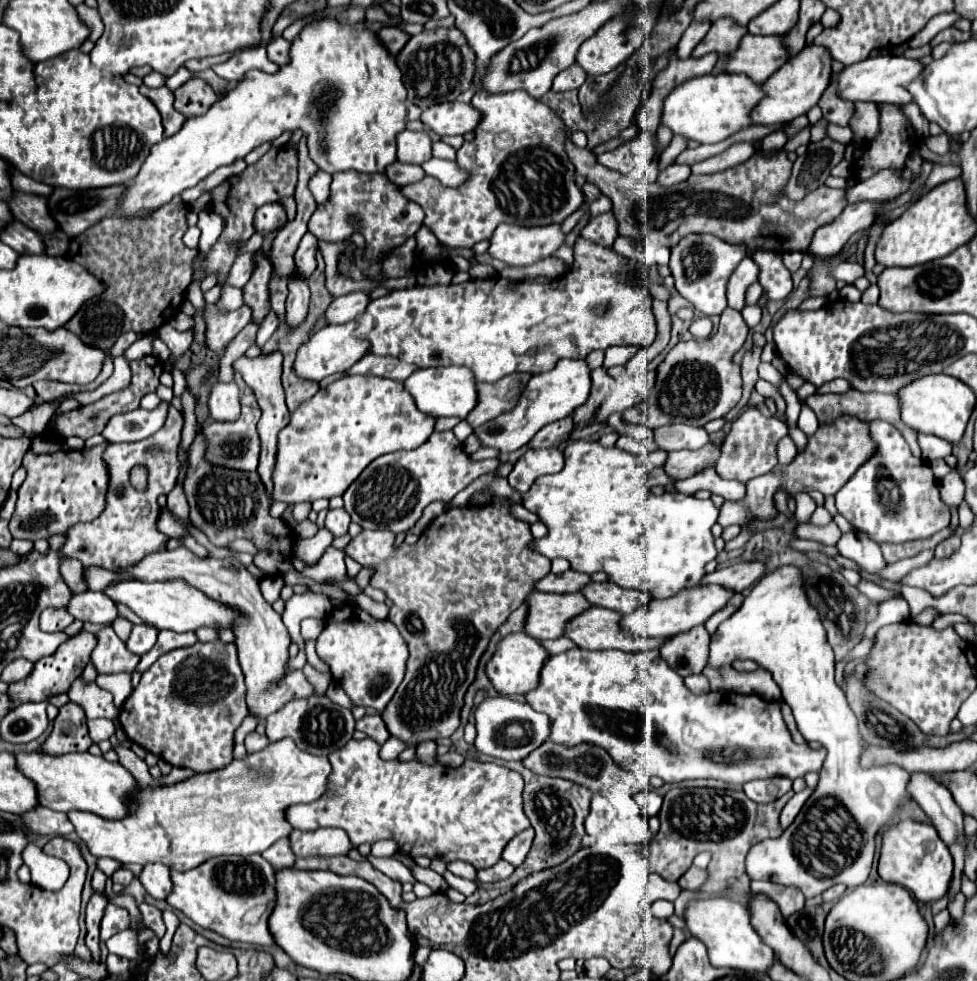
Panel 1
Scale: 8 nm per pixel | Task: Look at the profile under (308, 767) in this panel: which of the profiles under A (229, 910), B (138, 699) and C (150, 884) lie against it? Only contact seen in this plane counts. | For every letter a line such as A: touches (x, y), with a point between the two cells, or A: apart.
A: touches (214, 857)
B: touches (215, 769)
C: touches (158, 862)

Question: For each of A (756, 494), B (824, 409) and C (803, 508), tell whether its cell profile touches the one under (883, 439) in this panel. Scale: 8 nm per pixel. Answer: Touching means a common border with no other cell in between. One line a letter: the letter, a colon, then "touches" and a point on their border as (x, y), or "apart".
A: touches (865, 462)
B: touches (901, 433)
C: apart

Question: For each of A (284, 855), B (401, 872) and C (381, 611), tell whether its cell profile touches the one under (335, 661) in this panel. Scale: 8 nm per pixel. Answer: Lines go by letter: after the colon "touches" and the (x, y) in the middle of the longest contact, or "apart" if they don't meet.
A: apart
B: apart
C: touches (366, 611)

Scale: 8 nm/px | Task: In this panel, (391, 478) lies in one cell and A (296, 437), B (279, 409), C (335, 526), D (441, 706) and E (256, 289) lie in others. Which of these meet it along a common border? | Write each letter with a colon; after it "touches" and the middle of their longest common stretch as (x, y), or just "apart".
A: touches (385, 454)
B: apart
C: touches (348, 514)
D: touches (380, 530)
E: apart

